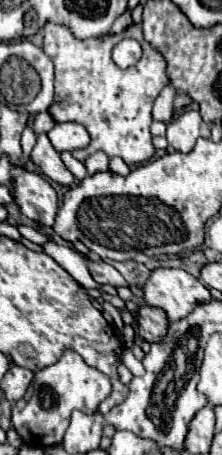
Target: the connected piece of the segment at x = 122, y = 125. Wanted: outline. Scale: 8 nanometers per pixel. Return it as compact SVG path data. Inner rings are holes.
M48 23L44 27L44 53L52 59L56 69L54 79L54 103L50 105L50 115L54 121L76 121L90 133L90 145L72 151L78 161L84 161L96 151L104 151L108 157L122 157L128 165L144 163L154 155L150 125L152 125L152 105L160 95L162 87L168 85L166 65L162 55L154 51L142 37L140 25L130 25L120 35L108 35L106 39L78 41L66 27ZM132 37L142 45L142 59L128 69L120 69L112 61L112 49L118 41Z

